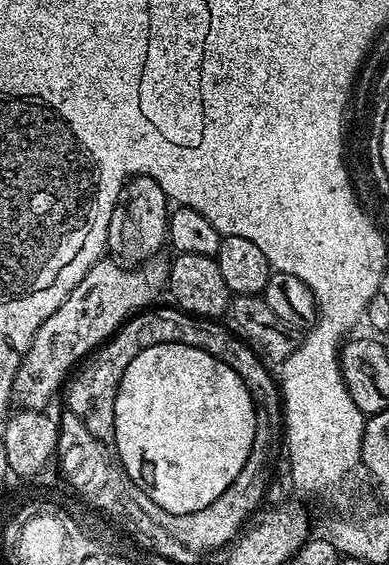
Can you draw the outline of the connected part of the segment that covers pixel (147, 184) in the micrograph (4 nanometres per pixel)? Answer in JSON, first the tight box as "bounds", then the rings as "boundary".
{"bounds":[106,175,168,265],"boundary":[[[131,175],[126,180],[125,185],[120,189],[120,193],[116,197],[116,205],[112,209],[112,221],[108,221],[108,229],[106,230],[106,251],[117,262],[123,265],[141,265],[147,259],[153,259],[159,254],[158,251],[167,242],[166,221],[168,218],[168,200],[164,189],[160,189],[160,185],[152,177],[147,175]]]}

